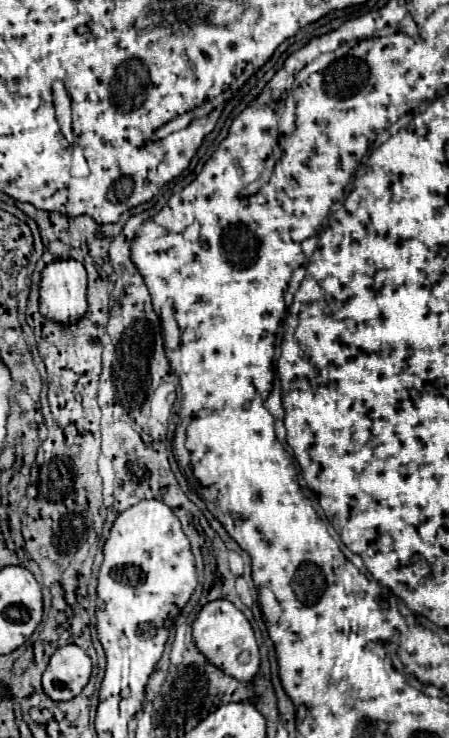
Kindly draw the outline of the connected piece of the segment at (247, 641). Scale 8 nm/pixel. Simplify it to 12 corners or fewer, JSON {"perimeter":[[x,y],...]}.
{"perimeter":[[229,600],[205,604],[193,638],[237,680],[259,672],[249,620]]}

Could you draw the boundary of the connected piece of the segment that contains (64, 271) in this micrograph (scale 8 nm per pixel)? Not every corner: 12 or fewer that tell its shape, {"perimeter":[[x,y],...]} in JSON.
{"perimeter":[[53,260],[41,272],[39,312],[61,326],[87,314],[81,262]]}

